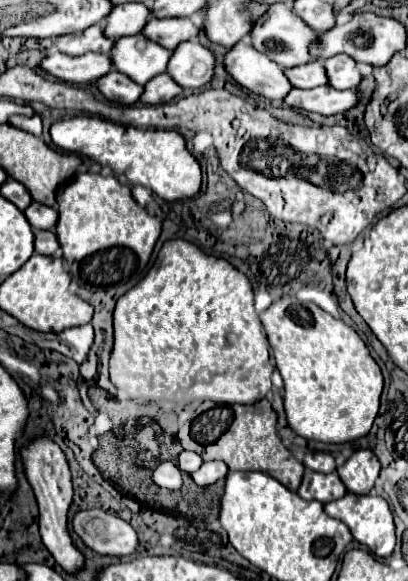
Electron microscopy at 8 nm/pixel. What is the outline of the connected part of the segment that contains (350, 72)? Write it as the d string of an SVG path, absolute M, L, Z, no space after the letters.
M337 54L337 56L327 58L325 68L329 72L329 86L337 90L355 88L363 78L357 68L357 62L347 54Z

